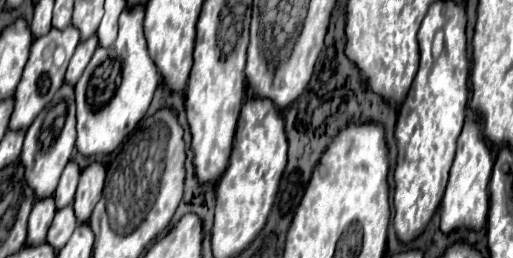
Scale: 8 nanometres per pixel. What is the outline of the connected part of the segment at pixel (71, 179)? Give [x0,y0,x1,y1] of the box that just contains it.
[54,162,80,208]

